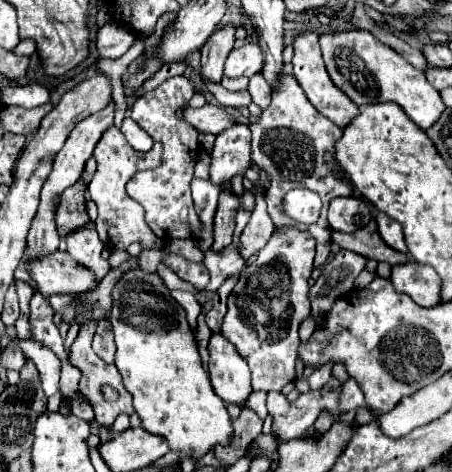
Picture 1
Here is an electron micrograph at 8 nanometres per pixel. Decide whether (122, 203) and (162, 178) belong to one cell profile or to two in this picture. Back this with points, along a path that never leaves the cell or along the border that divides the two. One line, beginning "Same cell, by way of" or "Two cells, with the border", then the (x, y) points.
Two cells, with the border (163, 151), (161, 164), (157, 169), (136, 172), (126, 184), (126, 192), (137, 203), (140, 203), (144, 209), (144, 220), (146, 221)

